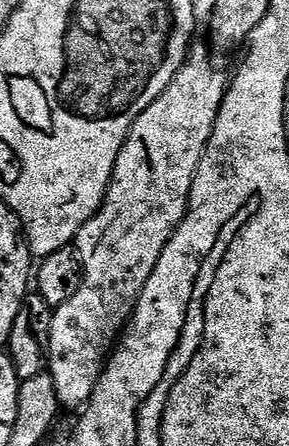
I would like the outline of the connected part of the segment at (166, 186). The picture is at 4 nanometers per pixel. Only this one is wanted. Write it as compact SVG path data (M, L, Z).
M200 41L194 42L185 64L179 69L179 73L175 73L171 85L167 85L167 89L163 89L163 93L159 93L159 97L155 97L155 101L151 101L147 109L143 109L143 113L129 130L127 141L115 161L113 176L100 209L77 234L75 246L81 255L85 272L79 293L75 293L71 301L54 310L49 342L47 373L55 381L55 393L62 408L81 409L88 404L119 336L133 317L133 310L137 308L139 297L167 241L176 233L177 226L183 222L189 209L193 178L213 132L215 117L225 99L225 89L231 82L230 76L225 76L224 69L213 60L214 52L206 47Z

